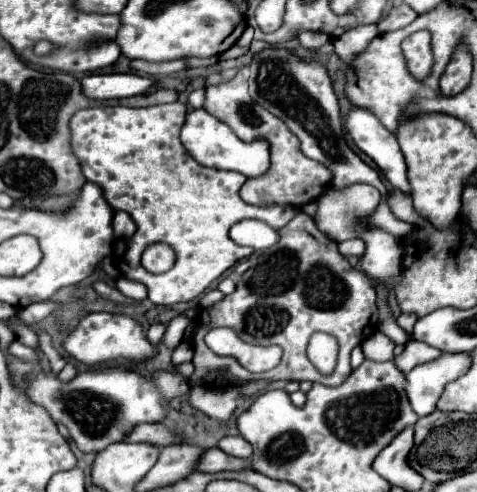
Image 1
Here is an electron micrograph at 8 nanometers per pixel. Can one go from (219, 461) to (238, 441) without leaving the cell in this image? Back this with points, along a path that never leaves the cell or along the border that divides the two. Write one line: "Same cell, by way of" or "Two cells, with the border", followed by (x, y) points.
Two cells, with the border (218, 447), (221, 450), (223, 450), (223, 452), (226, 452), (231, 456), (251, 459)

